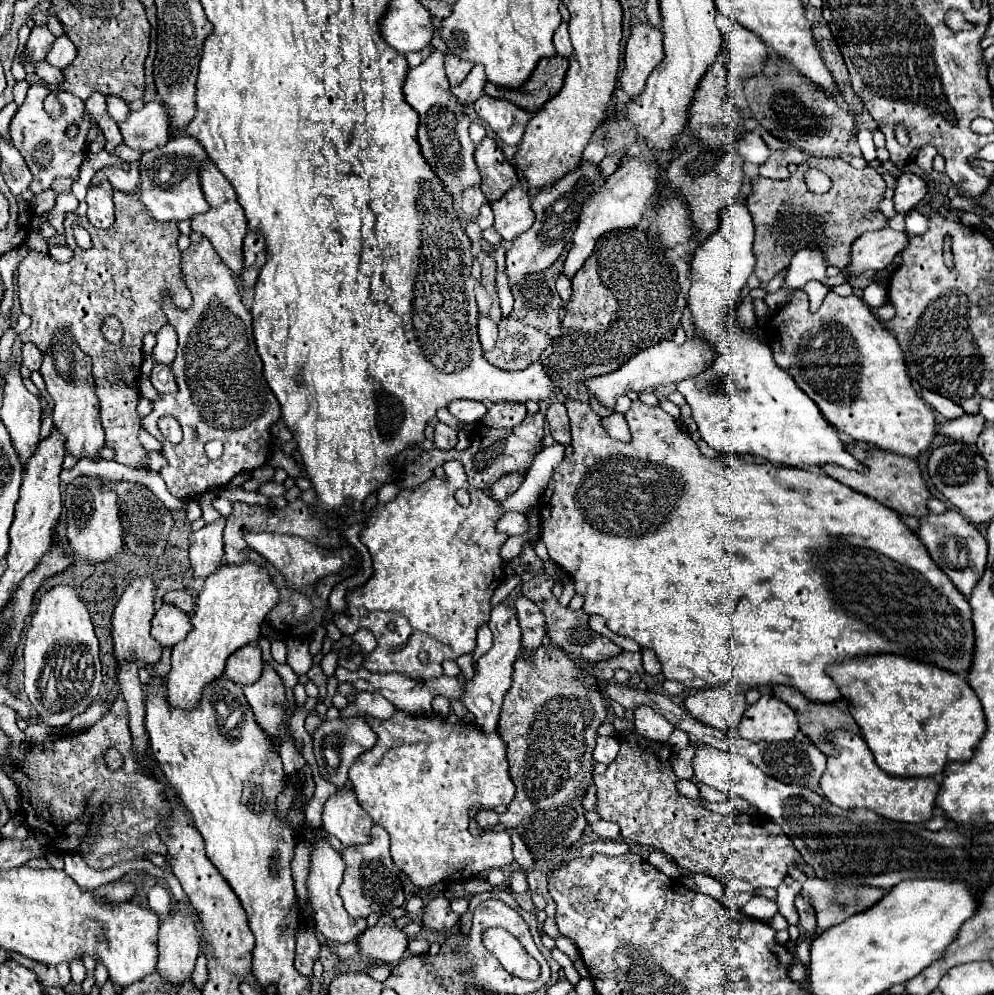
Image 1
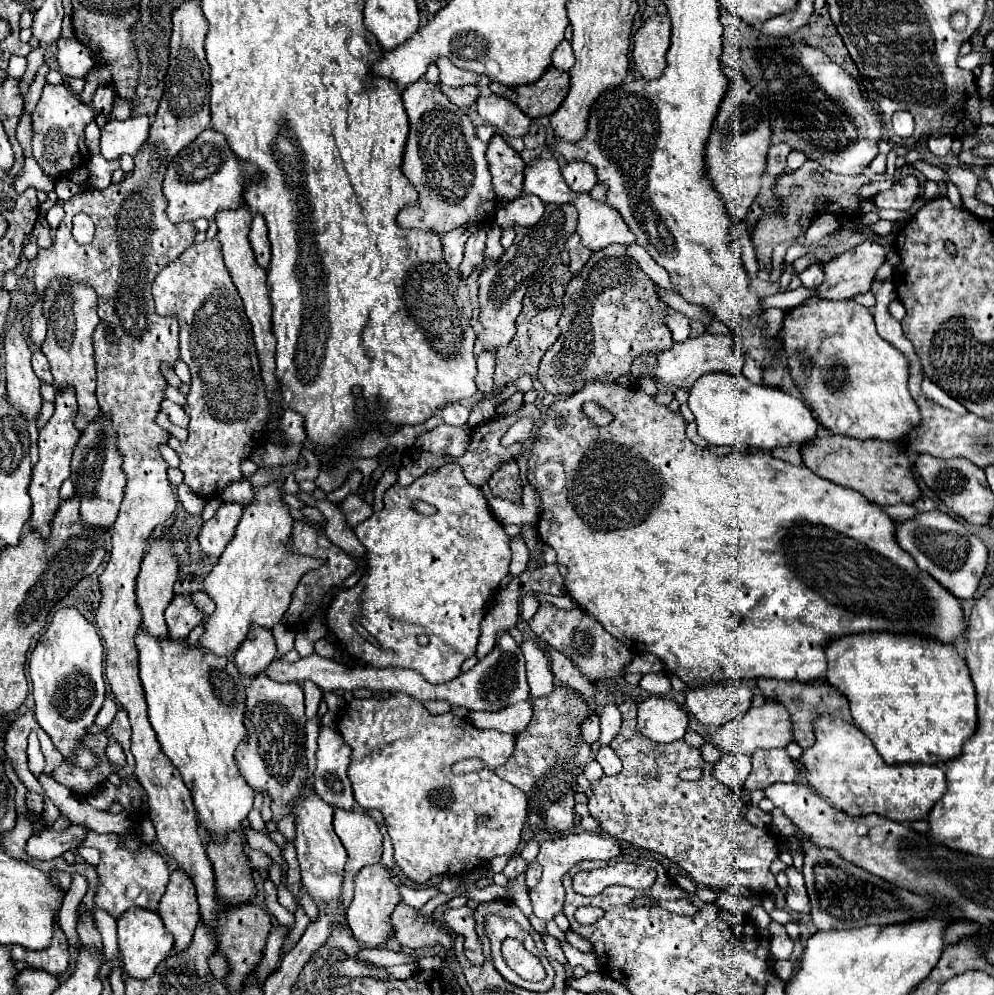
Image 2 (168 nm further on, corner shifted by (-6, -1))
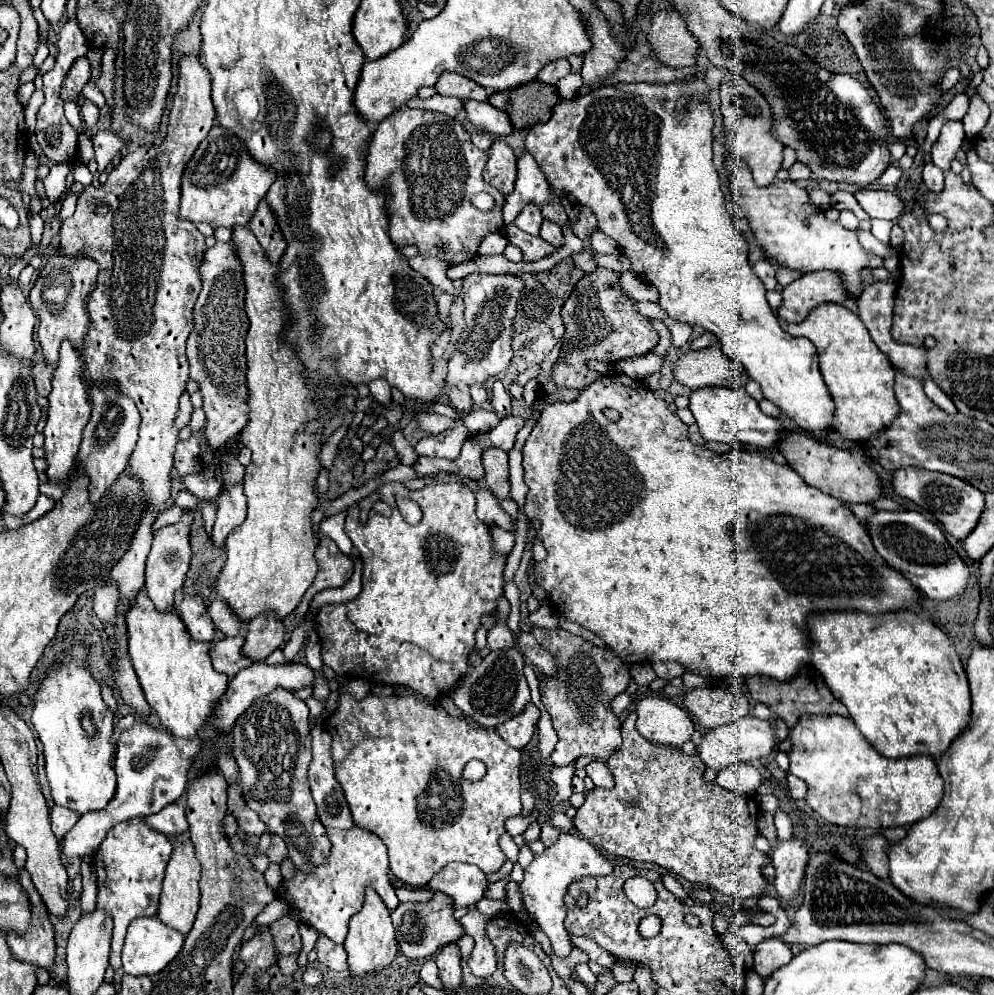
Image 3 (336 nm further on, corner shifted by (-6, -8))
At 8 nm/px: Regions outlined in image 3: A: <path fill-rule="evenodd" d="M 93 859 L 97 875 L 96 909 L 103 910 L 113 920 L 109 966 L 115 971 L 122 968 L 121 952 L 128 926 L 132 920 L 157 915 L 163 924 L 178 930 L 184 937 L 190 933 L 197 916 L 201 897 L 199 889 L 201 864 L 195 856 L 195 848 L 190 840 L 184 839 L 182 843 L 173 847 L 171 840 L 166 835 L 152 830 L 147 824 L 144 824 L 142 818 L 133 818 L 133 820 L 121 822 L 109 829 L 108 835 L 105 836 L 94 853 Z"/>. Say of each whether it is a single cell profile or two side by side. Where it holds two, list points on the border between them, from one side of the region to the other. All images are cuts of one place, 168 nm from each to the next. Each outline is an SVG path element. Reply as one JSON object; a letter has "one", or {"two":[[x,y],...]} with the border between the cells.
{"A":{"two":[[173,847],[165,865],[162,887],[158,898],[157,914]]}}

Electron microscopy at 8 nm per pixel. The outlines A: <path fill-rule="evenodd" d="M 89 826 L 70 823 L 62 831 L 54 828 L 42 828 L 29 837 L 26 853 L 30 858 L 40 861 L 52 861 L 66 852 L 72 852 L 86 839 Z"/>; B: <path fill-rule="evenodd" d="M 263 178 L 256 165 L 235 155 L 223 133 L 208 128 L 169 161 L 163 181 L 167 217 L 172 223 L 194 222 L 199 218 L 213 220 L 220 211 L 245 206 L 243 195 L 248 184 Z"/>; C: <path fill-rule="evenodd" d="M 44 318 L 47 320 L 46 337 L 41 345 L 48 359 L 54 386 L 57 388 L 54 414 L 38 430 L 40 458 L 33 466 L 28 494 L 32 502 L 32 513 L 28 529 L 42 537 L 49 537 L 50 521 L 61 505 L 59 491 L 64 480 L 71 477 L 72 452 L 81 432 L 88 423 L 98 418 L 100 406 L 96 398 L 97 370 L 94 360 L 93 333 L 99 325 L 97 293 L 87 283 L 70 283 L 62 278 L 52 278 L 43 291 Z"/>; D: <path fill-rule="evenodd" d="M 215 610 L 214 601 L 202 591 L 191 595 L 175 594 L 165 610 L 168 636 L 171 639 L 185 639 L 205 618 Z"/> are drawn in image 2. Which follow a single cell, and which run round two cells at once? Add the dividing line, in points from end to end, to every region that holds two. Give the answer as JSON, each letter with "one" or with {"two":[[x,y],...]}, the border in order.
{"A":"one","B":"one","C":{"two":[[58,390],[67,385],[73,388],[77,403],[77,415],[74,424],[81,431]]},"D":{"two":[[191,595],[191,601],[205,617]]}}

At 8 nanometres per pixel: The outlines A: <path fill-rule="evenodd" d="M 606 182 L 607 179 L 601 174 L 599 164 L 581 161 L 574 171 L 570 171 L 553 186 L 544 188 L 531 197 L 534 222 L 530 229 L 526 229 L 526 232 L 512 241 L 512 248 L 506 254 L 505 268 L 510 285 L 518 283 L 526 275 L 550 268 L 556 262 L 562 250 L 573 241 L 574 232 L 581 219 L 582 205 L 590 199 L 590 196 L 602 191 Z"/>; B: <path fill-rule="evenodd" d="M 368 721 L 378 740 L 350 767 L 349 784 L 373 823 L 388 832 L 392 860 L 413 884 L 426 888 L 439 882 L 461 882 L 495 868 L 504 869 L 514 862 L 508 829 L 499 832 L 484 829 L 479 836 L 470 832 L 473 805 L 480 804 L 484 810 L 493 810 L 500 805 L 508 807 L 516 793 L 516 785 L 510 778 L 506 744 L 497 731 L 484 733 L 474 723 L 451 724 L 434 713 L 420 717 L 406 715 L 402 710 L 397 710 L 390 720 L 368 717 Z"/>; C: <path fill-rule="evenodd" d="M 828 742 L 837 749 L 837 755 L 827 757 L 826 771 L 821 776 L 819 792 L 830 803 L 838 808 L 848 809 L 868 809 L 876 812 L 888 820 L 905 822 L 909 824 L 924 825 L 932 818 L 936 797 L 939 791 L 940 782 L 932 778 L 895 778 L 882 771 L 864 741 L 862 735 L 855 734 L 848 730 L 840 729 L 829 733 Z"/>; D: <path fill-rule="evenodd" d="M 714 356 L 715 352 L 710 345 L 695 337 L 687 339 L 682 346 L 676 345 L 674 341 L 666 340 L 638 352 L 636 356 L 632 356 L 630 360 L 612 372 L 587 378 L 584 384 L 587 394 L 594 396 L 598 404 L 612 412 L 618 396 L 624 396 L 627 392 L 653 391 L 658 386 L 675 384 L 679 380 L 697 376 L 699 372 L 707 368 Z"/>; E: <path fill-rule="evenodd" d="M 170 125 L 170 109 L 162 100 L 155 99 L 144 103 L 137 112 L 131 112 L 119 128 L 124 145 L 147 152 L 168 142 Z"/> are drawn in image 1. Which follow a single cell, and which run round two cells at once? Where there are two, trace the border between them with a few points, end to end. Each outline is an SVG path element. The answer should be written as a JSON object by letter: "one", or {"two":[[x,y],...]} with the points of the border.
{"A":"one","B":"one","C":"one","D":"one","E":"one"}

